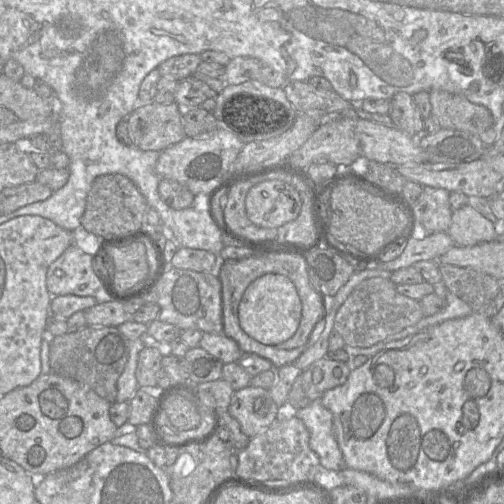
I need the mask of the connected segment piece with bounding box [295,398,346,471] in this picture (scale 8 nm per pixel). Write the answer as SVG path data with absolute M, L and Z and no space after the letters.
M317 398L308 406L295 412L310 435L310 447L318 455L322 467L342 471L346 468L342 451L334 433L333 414Z

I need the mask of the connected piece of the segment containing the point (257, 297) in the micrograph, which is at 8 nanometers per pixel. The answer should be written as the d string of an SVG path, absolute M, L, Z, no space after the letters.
M267 273L249 284L238 308L243 331L265 345L277 345L290 339L297 331L302 316L302 303L293 282L284 275Z

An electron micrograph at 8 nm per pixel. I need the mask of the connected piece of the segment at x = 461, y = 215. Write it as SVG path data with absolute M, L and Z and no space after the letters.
M470 204L452 212L447 233L456 245L473 246L496 239L496 227Z

